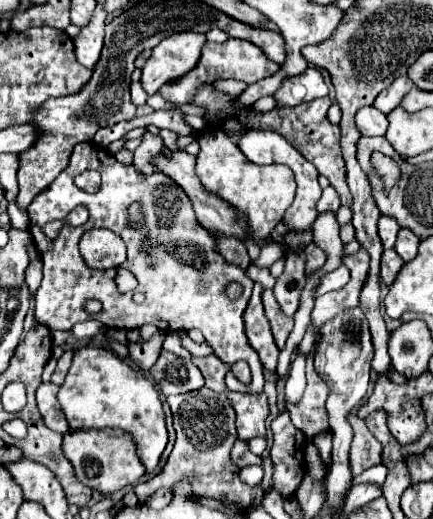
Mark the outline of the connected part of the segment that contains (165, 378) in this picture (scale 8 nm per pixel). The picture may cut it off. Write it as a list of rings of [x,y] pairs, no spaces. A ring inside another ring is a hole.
[[[165,349],[161,351],[157,363],[151,367],[151,375],[161,387],[163,395],[179,395],[203,387],[201,371],[191,361],[181,359]]]

